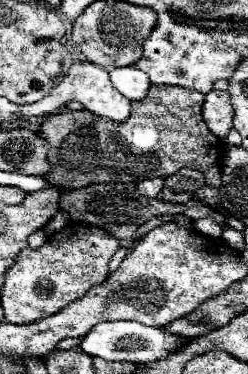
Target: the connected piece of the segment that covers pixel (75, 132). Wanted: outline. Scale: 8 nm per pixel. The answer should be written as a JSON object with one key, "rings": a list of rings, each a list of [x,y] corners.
{"rings":[[[150,85],[148,93],[140,101],[132,101],[132,113],[124,123],[116,123],[90,111],[64,111],[58,115],[46,117],[40,127],[38,135],[48,143],[48,163],[50,171],[44,179],[52,187],[62,187],[66,191],[86,187],[88,183],[140,183],[148,177],[170,177],[178,173],[182,167],[198,169],[206,175],[206,183],[210,187],[220,187],[220,165],[224,143],[216,139],[204,119],[202,119],[202,103],[204,95],[198,91],[188,91],[182,87],[170,85]]]}

